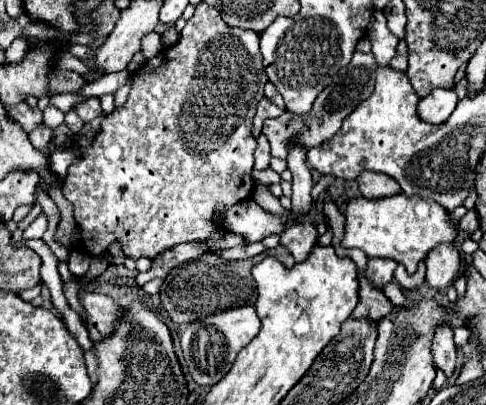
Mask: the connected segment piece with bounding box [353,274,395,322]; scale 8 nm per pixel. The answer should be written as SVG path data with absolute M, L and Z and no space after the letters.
M359 274L359 302L353 310L353 318L361 318L361 316L369 316L371 320L379 322L383 316L391 314L395 308L393 304L387 300L387 296L377 290L371 288L369 282L365 282L363 274Z

